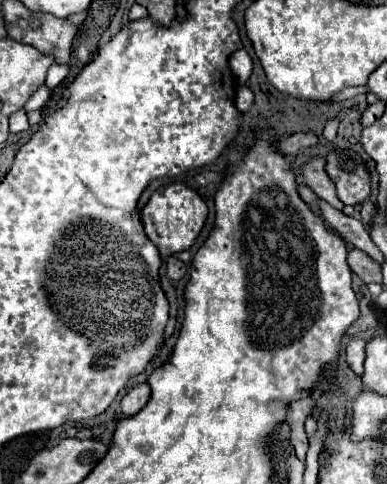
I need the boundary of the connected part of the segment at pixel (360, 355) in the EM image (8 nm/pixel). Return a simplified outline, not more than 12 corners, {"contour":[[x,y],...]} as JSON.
{"contour":[[353,338],[345,352],[349,368],[361,376],[365,340]]}

